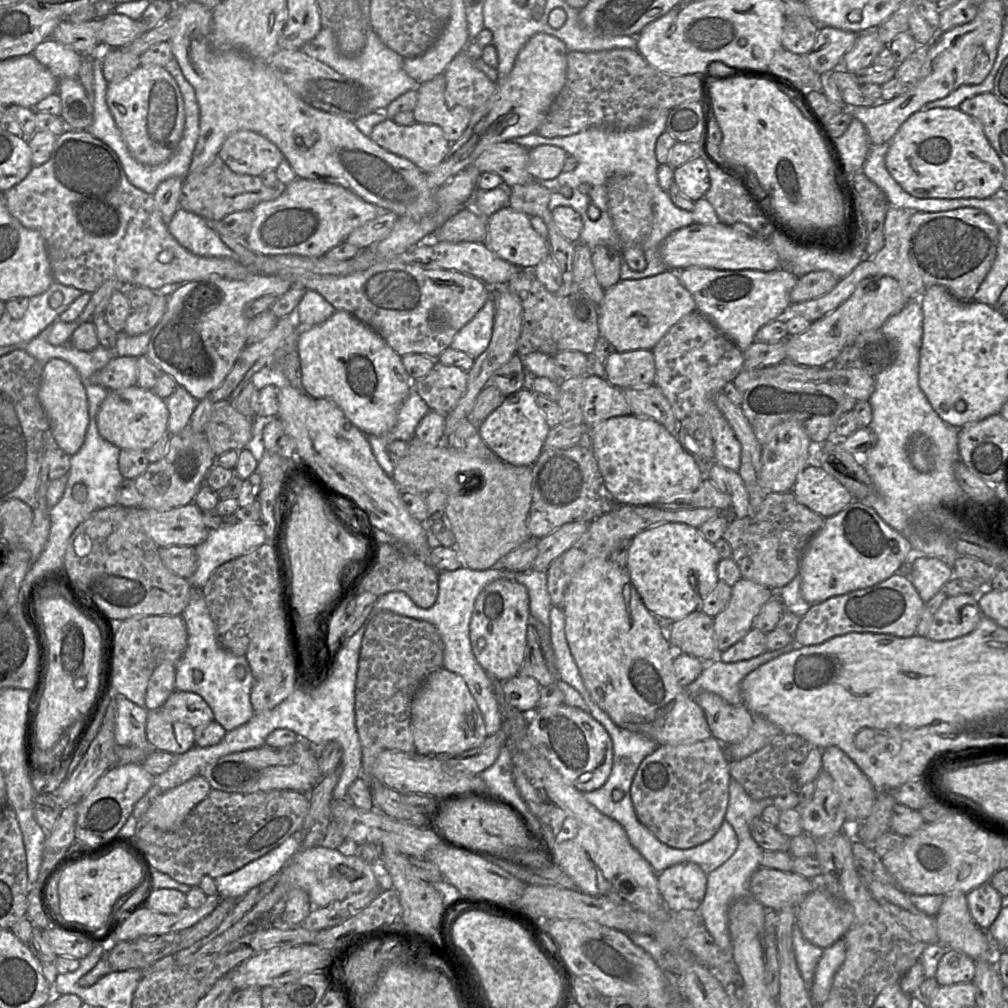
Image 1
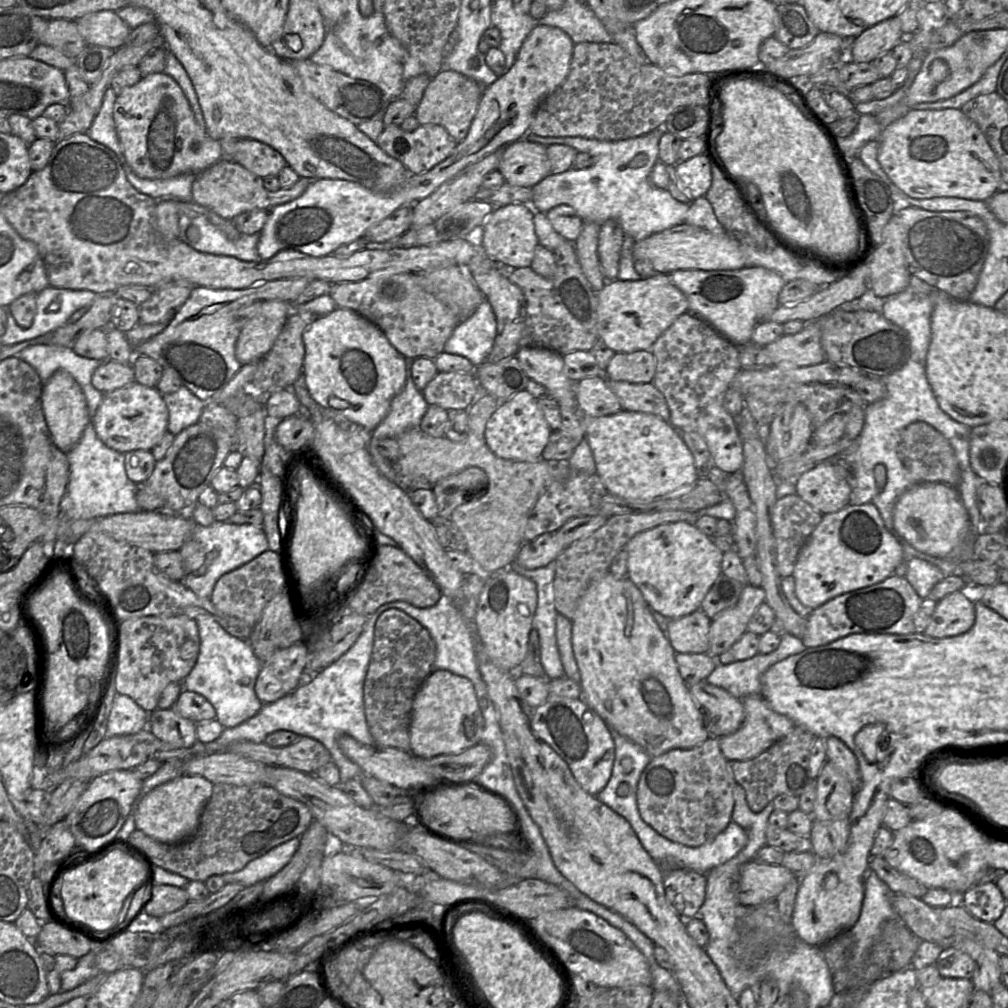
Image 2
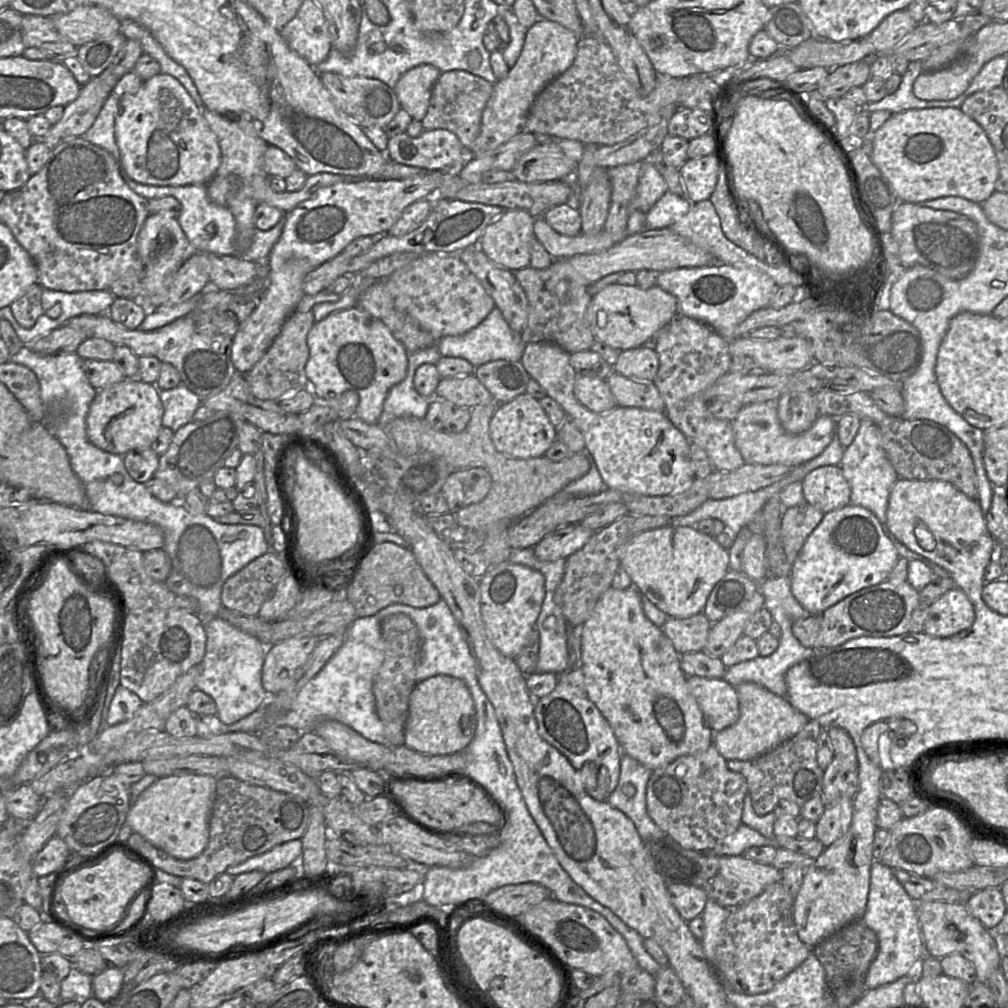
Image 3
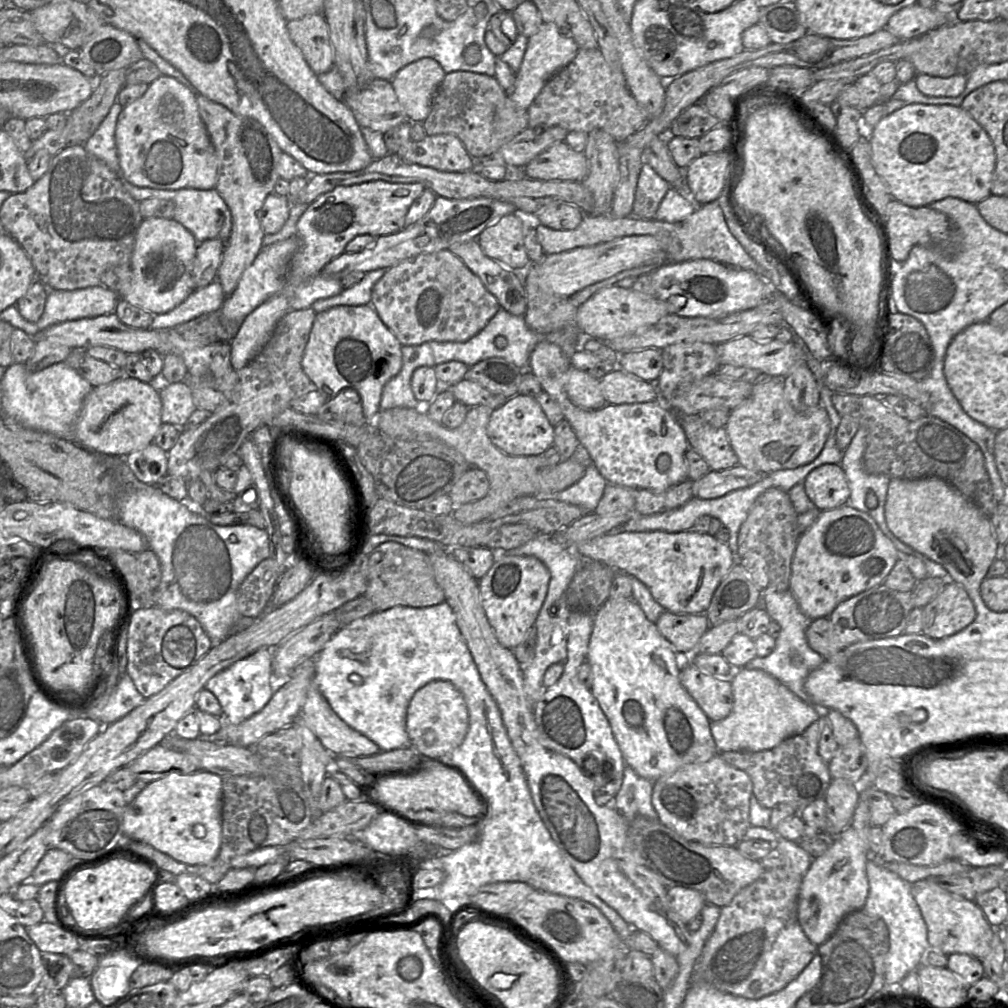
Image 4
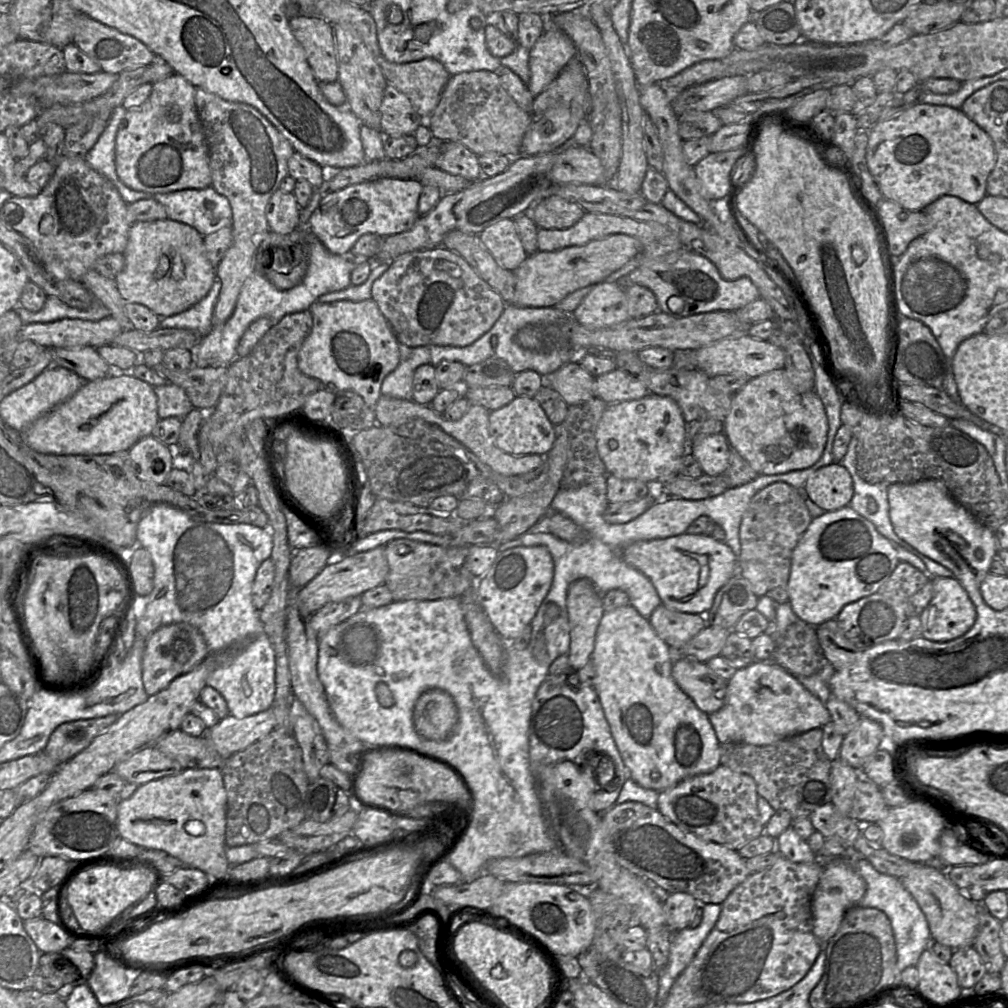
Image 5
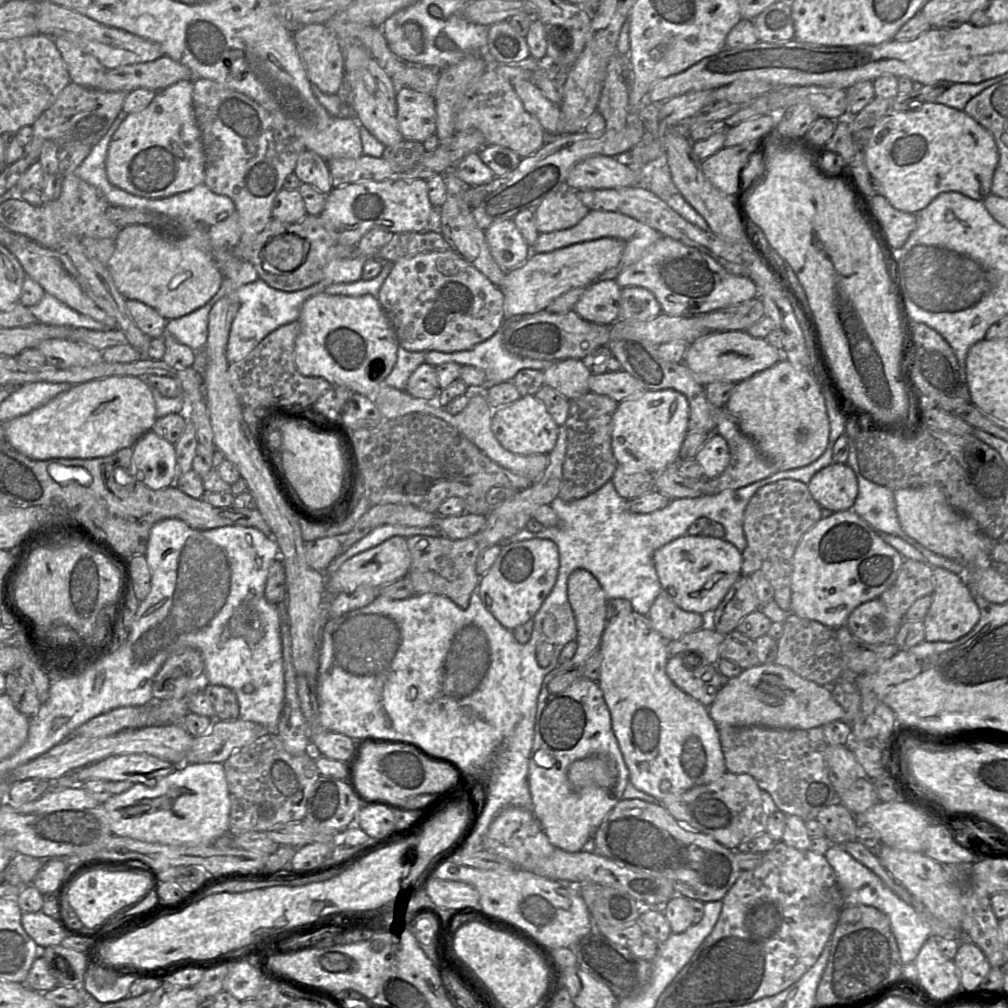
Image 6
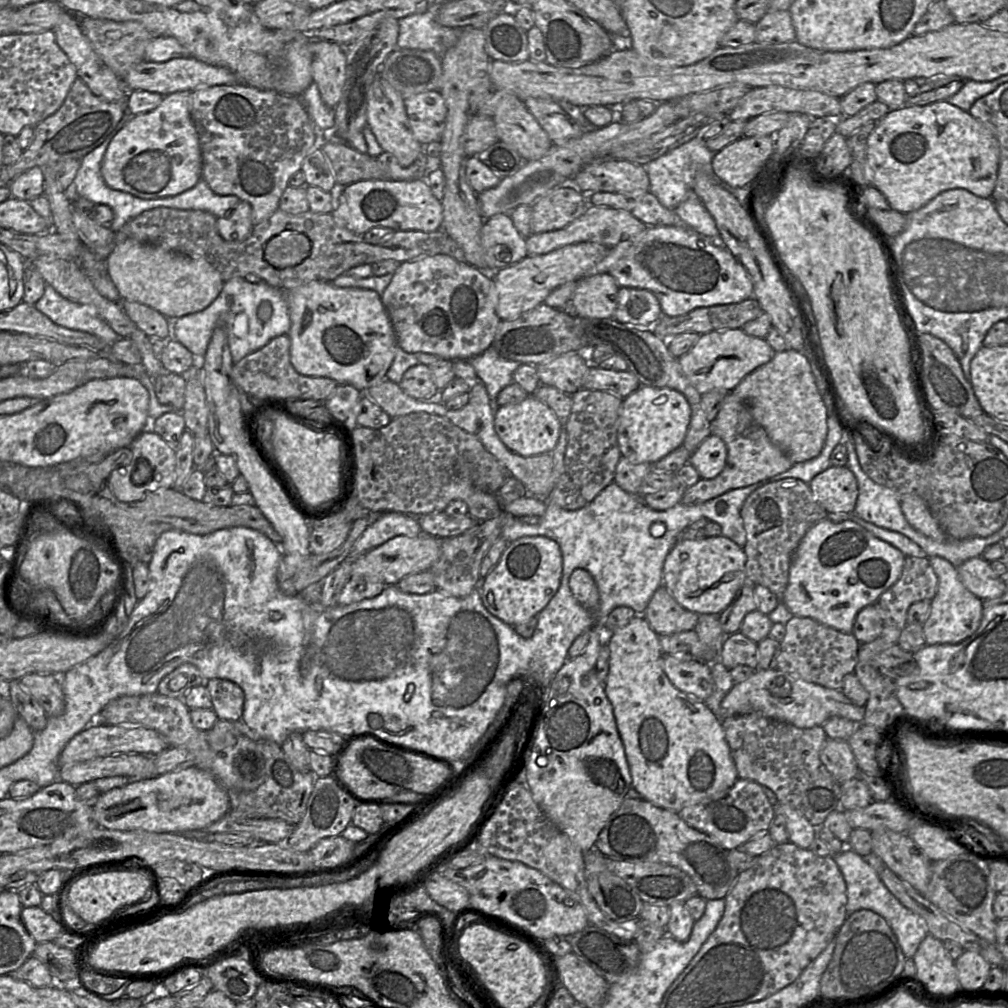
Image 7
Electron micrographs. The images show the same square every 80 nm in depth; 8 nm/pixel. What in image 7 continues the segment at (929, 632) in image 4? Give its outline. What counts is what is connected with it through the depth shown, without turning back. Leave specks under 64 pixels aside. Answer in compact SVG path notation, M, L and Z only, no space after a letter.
M939 556L927 558L937 575L938 588L931 600L928 619L923 624L926 645L960 643L979 628L983 616L983 601L963 585L957 568L951 562Z

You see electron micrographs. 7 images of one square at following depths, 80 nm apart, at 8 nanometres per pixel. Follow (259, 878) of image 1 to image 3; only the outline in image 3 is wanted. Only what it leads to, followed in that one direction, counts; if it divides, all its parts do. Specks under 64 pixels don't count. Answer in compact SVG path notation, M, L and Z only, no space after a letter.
M302 839L291 840L277 845L267 852L230 866L226 873L236 877L242 873L262 871L266 874L297 864L302 852Z

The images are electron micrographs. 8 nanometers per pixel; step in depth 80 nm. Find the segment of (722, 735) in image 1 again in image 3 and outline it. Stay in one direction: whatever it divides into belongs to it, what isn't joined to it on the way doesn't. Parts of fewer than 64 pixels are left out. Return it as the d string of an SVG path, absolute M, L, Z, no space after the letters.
M686 677L688 687L713 732L727 728L740 717L736 688L723 678Z

